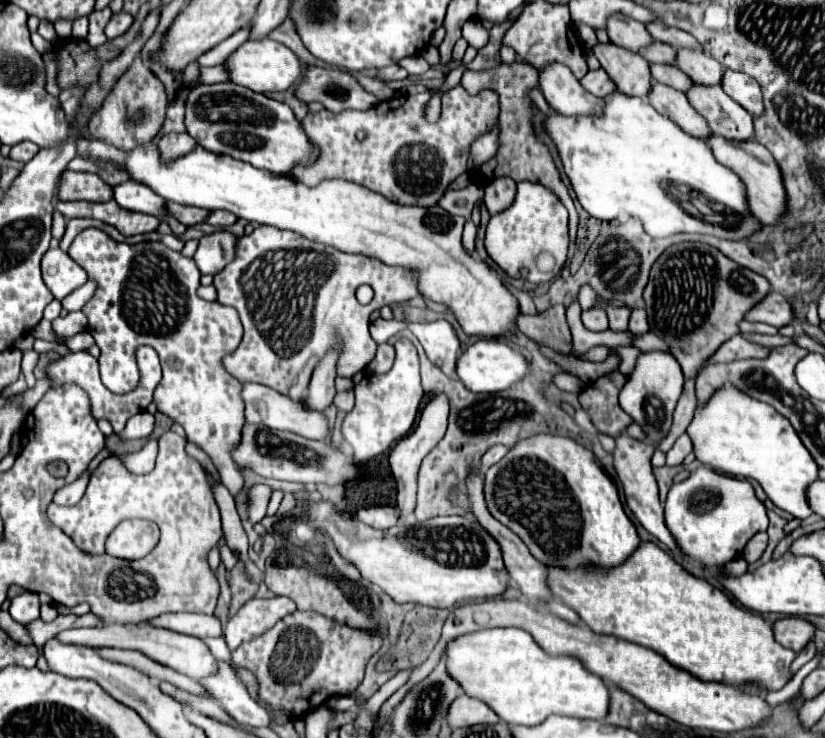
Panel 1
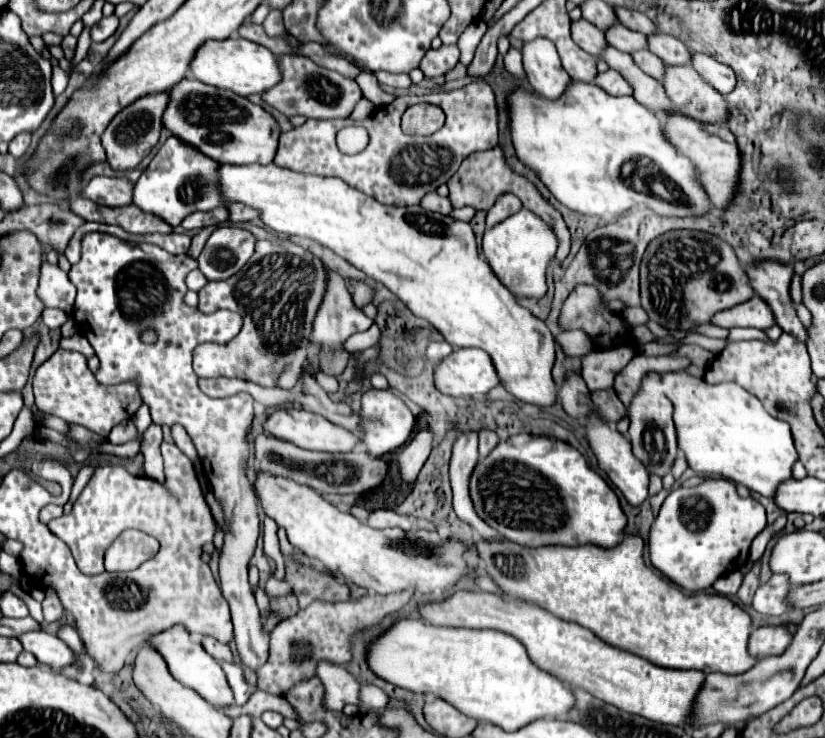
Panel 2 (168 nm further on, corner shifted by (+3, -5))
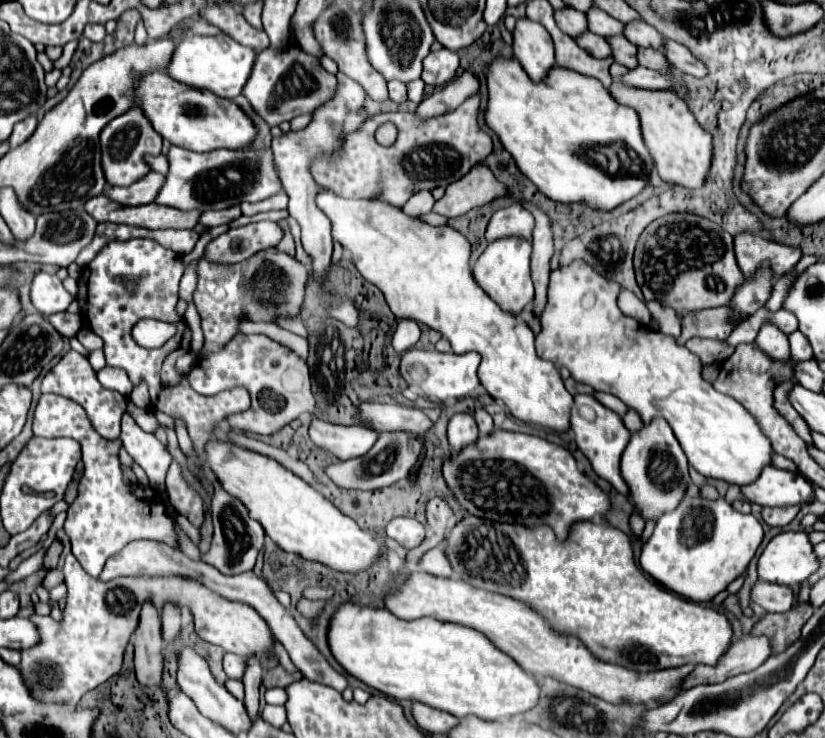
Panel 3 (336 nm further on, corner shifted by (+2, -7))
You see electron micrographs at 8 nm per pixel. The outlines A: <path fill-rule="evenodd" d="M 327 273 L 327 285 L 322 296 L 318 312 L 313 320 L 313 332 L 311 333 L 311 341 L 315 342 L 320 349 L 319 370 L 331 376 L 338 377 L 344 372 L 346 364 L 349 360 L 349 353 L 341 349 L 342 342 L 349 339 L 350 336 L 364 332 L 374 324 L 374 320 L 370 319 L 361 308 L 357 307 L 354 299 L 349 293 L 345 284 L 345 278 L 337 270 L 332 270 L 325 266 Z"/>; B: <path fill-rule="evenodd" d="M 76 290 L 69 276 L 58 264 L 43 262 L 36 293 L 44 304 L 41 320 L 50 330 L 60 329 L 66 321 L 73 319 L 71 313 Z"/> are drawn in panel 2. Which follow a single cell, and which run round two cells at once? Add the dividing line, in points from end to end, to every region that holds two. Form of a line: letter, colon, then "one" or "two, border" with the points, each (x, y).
A: one
B: two, border (44, 308), (60, 308), (71, 312)

